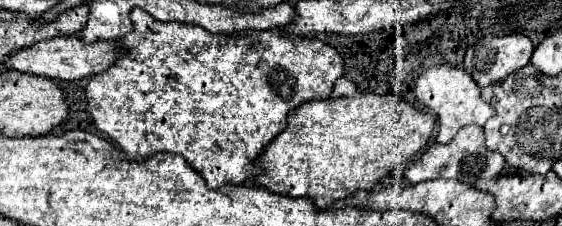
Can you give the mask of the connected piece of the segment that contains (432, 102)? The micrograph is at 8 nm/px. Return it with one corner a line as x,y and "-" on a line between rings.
438,64
426,70
414,84
414,96
422,102
438,120
438,142
448,144
462,126
476,124
484,126
488,118
494,116
494,106
482,102
480,86
464,68
452,68
448,64

